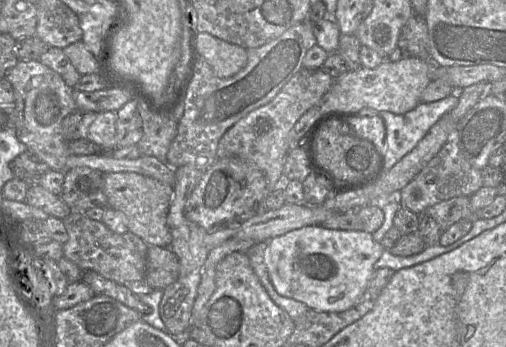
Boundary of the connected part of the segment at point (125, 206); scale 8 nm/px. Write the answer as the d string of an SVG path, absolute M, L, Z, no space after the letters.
M134 172L106 173L103 178L107 206L124 213L128 231L140 237L147 245L170 247L172 236L167 216L174 188Z

